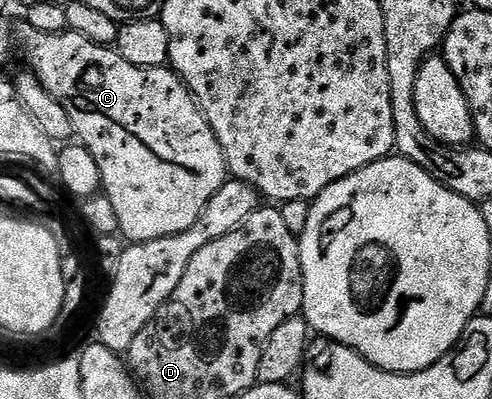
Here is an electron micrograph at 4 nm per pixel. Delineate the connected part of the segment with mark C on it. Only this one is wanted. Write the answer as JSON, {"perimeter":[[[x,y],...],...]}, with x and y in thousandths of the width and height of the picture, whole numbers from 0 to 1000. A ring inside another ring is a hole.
{"perimeter":[[[55,53],[43,55],[41,128],[65,185],[85,203],[89,228],[142,283],[152,346],[199,404],[203,466],[232,511],[244,589],[272,612],[321,604],[321,594],[346,594],[386,574],[411,524],[419,524],[427,494],[451,474],[465,434],[435,323],[427,323],[396,243],[358,180],[339,165],[274,168],[228,118],[201,118],[140,75],[122,88],[77,83]]]}

